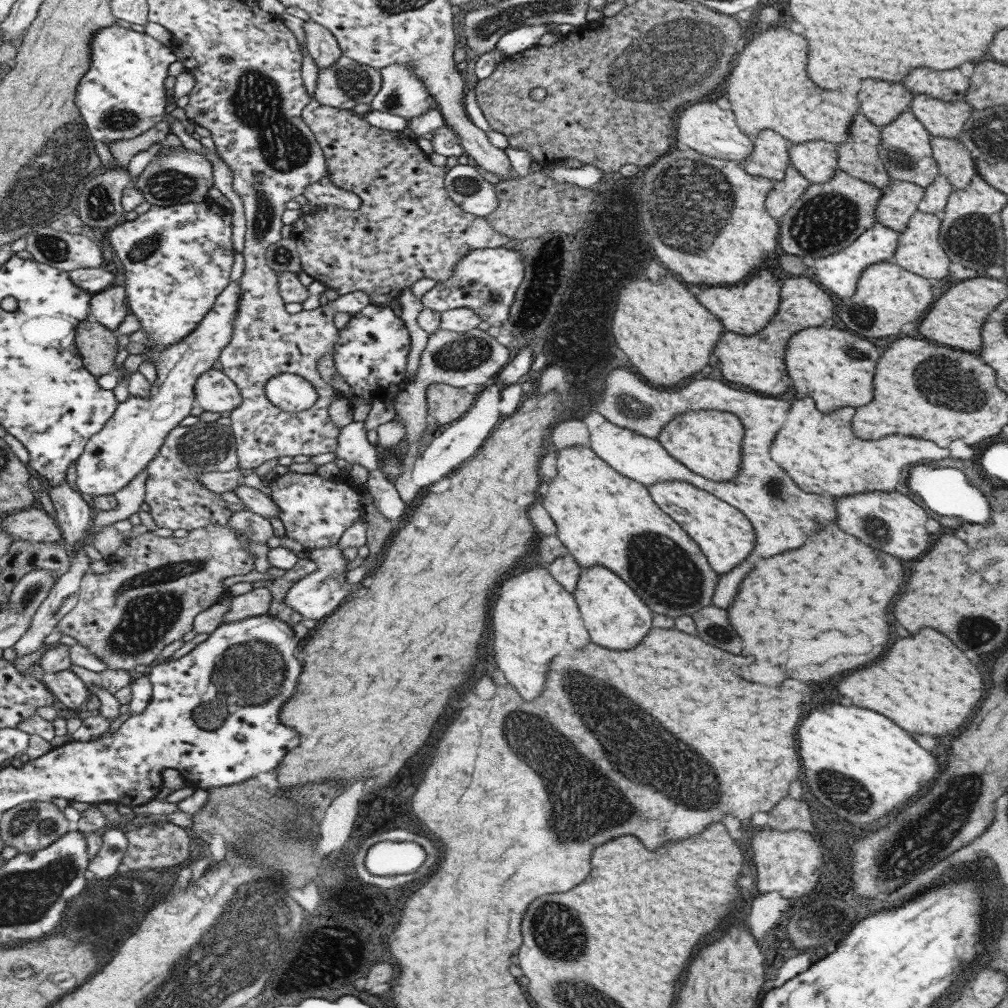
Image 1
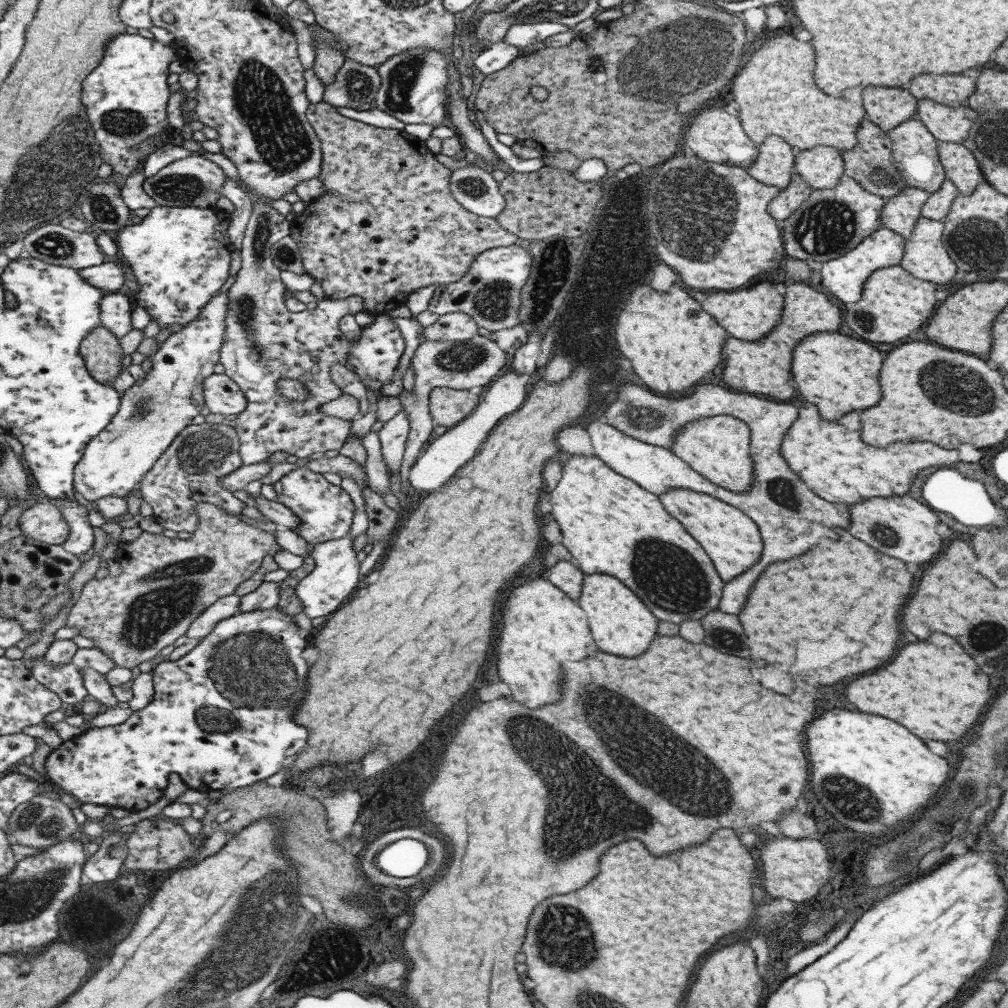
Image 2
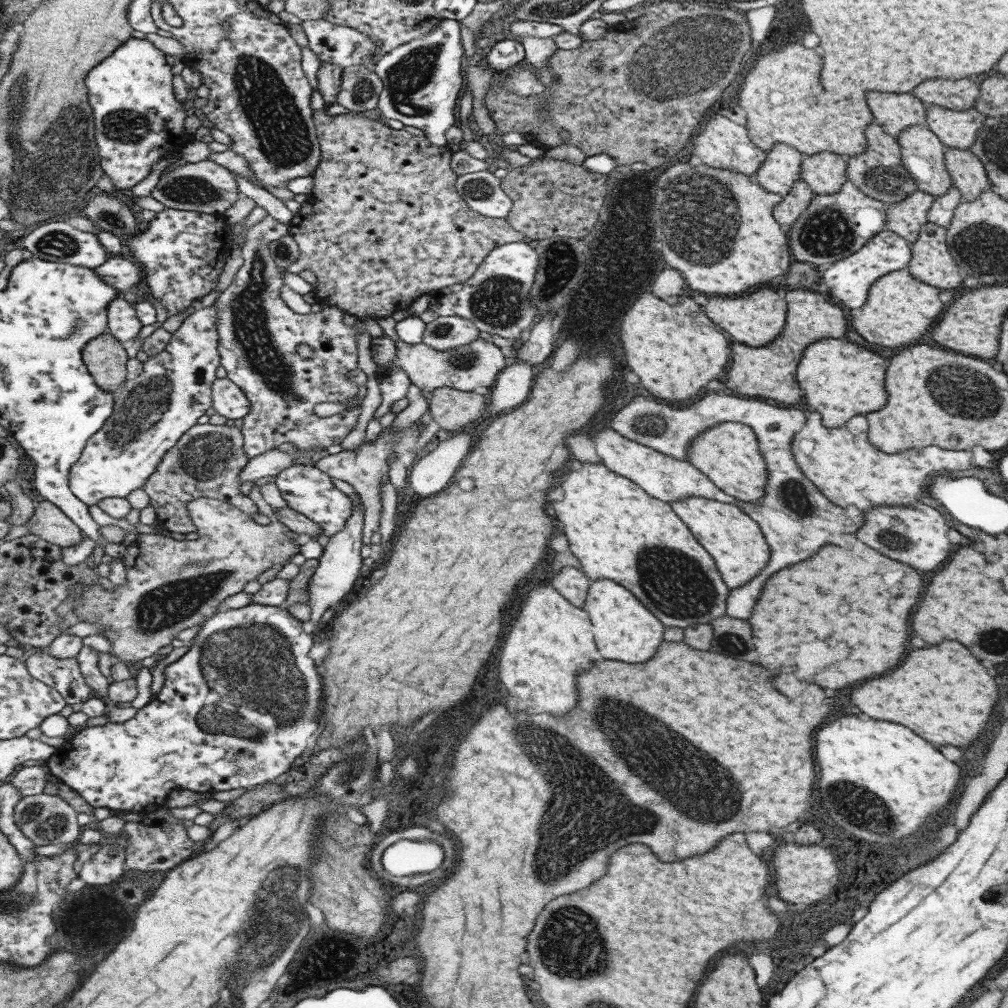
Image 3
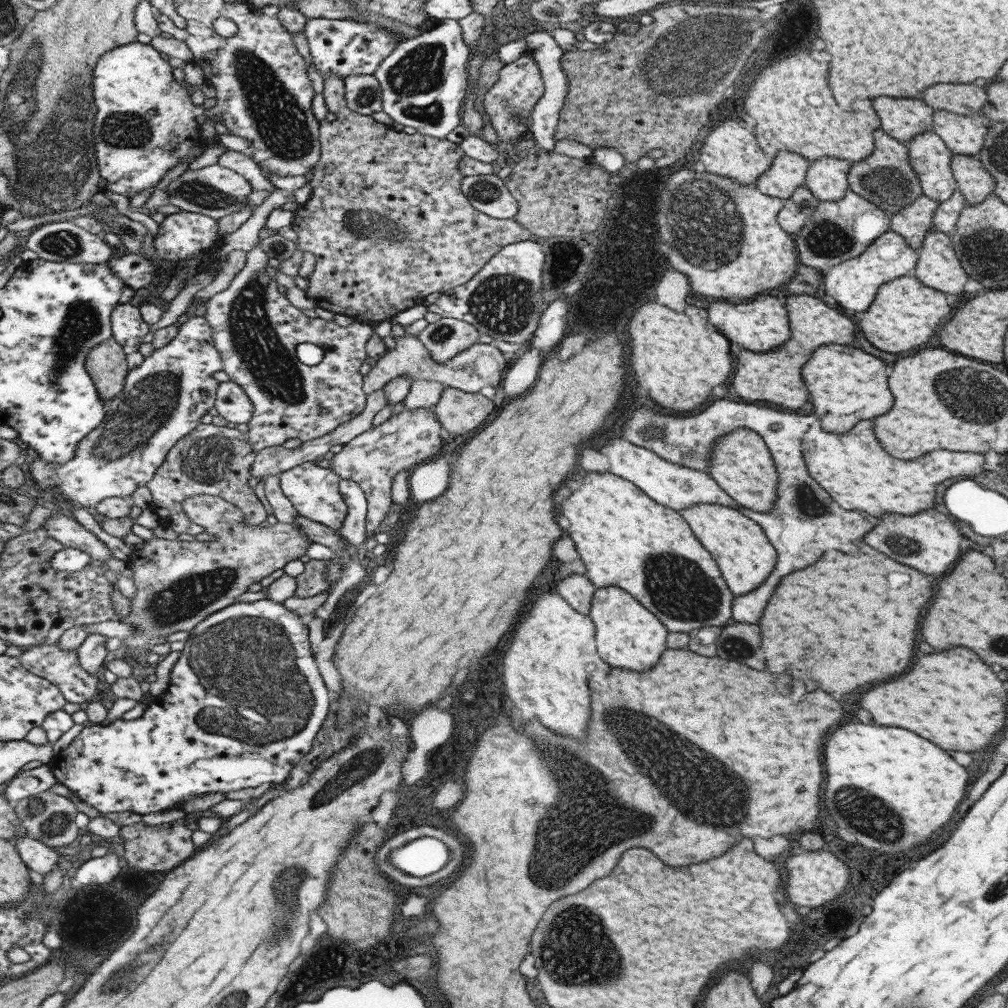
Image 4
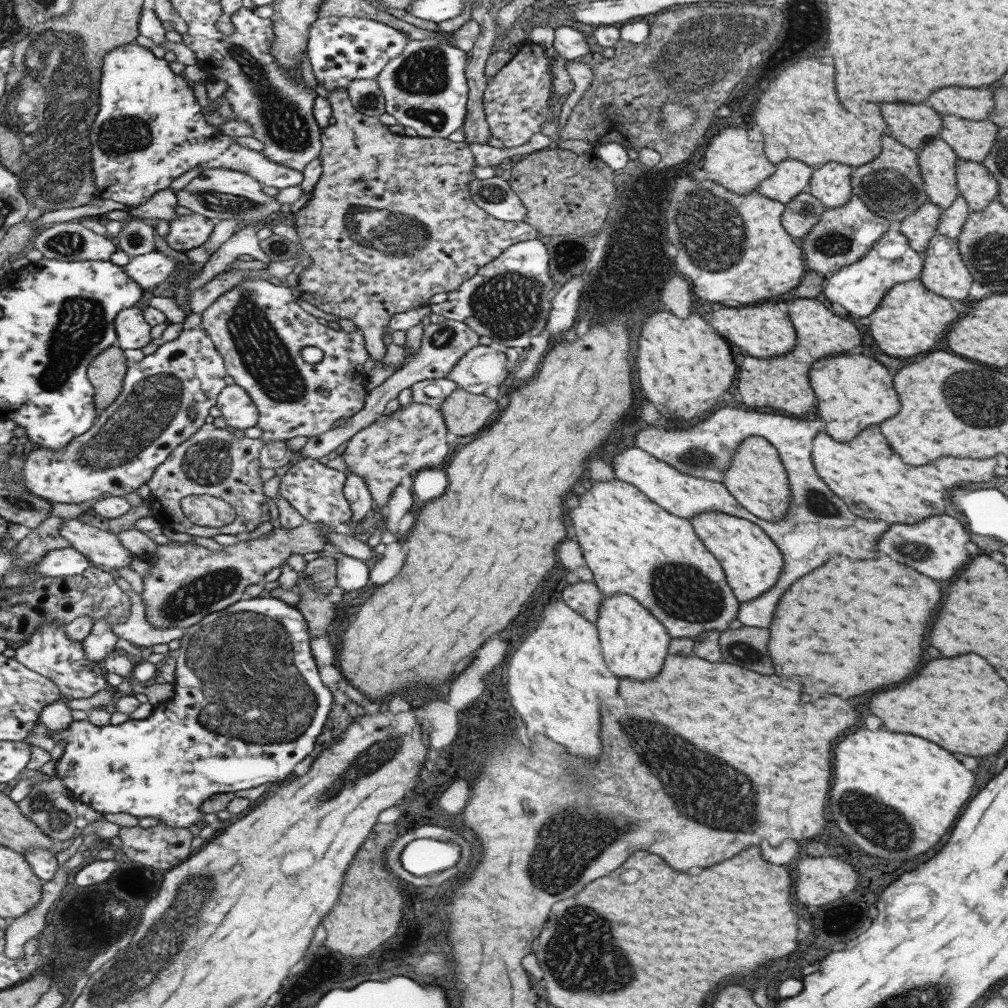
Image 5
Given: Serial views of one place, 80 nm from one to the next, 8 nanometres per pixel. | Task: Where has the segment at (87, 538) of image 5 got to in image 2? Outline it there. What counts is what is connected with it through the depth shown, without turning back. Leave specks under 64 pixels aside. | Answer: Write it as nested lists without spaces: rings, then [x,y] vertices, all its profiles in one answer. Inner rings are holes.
[[[43,498],[28,505],[19,518],[19,525],[24,536],[49,544],[64,546],[71,536],[69,523],[60,508]]]

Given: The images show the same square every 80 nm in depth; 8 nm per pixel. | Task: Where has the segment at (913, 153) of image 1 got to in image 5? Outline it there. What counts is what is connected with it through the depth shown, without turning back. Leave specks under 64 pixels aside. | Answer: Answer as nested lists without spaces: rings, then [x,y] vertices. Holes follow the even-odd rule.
[[[939,136],[925,141],[916,153],[927,201],[941,209],[947,208],[958,195],[955,178],[956,154]]]

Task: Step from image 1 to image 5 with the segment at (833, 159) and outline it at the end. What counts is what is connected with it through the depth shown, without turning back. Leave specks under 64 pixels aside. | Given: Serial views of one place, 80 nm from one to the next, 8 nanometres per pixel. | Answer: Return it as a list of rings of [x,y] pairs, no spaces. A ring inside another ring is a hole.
[[[827,161],[813,168],[807,192],[823,206],[835,208],[845,204],[852,195],[850,174],[853,168],[838,162]]]

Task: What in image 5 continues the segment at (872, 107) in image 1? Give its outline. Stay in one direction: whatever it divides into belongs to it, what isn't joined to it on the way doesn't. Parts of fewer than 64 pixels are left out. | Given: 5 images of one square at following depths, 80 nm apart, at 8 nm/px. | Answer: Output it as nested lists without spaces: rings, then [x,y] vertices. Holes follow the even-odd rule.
[[[881,104],[879,112],[885,120],[887,134],[915,152],[941,130],[939,113],[927,106]]]

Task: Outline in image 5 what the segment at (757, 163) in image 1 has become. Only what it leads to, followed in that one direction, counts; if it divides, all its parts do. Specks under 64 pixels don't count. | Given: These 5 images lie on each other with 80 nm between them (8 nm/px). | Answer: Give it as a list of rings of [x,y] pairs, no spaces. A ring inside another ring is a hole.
[[[793,159],[780,160],[774,167],[773,174],[755,188],[761,196],[787,204],[800,192],[807,192],[813,168]]]

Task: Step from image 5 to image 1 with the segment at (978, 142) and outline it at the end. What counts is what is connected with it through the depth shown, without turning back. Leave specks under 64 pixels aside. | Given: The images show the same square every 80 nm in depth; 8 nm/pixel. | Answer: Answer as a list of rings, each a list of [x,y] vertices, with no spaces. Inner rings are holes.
[[[928,94],[912,95],[907,108],[931,137],[948,139],[958,137],[971,109],[964,101],[943,102]]]

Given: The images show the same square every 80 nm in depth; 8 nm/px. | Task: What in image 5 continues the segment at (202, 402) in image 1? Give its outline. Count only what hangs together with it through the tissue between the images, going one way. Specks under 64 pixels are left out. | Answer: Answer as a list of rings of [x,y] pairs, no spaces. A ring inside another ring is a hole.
[[[237,383],[227,385],[223,389],[218,398],[217,408],[228,422],[229,428],[253,428],[259,418],[252,396]]]

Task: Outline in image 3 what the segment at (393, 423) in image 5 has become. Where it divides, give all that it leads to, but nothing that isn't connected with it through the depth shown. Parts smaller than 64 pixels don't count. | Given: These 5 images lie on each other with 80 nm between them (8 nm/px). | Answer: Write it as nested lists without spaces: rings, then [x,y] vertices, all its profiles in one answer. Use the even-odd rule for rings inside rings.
[[[419,419],[408,430],[398,430],[398,432],[391,433],[387,427],[372,443],[368,443],[365,439],[363,445],[357,451],[342,450],[339,453],[321,457],[312,464],[331,478],[338,478],[350,484],[354,488],[354,492],[359,496],[360,502],[364,507],[361,545],[369,545],[371,534],[378,530],[379,513],[381,512],[379,485],[388,478],[388,458],[398,458],[402,454],[415,456],[427,443],[427,441],[422,441],[423,439],[421,438],[424,428],[425,425]]]

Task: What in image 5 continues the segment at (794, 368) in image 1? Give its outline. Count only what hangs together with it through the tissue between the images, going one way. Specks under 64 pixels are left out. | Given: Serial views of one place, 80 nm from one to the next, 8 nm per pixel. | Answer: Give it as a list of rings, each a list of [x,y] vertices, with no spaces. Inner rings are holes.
[[[859,351],[832,354],[812,362],[808,383],[816,400],[817,418],[823,424],[823,430],[833,440],[845,442],[866,426],[878,425],[891,418],[899,408],[891,380],[883,365]]]

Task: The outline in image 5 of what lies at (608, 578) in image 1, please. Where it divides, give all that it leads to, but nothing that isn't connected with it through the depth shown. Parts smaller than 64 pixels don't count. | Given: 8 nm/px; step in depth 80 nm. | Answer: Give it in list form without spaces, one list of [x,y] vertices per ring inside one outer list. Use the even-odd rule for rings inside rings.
[[[615,593],[603,595],[597,607],[596,634],[599,650],[607,668],[617,677],[645,680],[659,672],[668,654],[670,636],[665,627],[634,598]]]

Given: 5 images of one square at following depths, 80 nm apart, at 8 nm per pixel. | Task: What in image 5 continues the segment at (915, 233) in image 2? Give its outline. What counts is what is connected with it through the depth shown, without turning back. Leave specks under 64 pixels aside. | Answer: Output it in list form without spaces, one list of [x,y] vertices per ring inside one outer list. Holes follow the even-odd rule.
[[[935,234],[928,240],[927,248],[922,255],[923,268],[920,271],[918,282],[927,290],[937,296],[963,300],[967,296],[967,290],[974,282],[971,274],[967,271],[956,245],[952,238]]]

